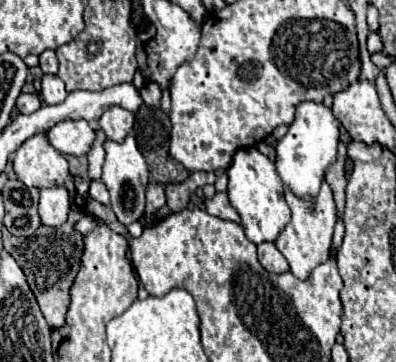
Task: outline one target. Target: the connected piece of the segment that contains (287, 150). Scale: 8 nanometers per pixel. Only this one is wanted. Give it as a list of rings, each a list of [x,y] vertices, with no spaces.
[[[313,101],[299,103],[295,111],[295,121],[289,125],[287,135],[275,147],[277,151],[275,165],[279,177],[295,195],[315,197],[319,193],[327,167],[337,157],[337,143],[339,143],[339,121],[335,119],[333,111],[323,103]]]

